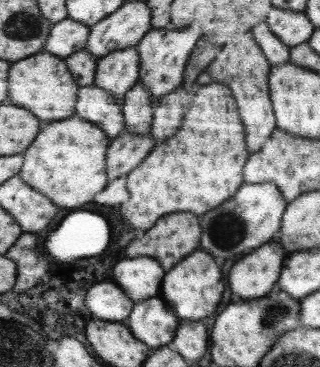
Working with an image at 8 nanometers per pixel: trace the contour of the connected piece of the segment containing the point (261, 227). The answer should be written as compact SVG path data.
M247 183L245 189L241 189L241 193L233 197L233 201L225 201L225 205L213 209L213 213L205 213L201 217L205 219L205 237L201 240L201 249L222 262L255 252L257 247L267 243L280 231L281 215L287 209L288 201L275 183Z

